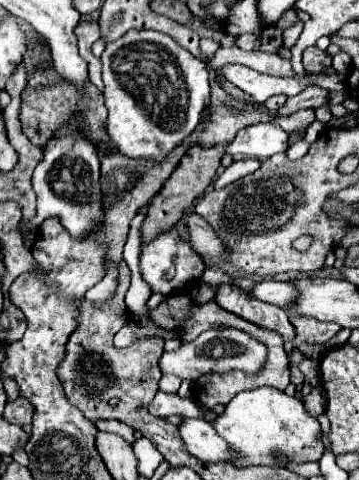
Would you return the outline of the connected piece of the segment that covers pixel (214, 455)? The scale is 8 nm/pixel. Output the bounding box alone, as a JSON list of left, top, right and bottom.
[180,418,230,464]

